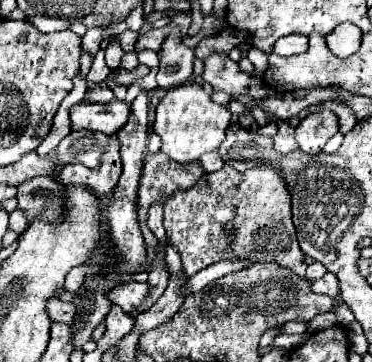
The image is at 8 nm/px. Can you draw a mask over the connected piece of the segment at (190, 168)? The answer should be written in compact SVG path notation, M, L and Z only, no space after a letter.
M147 154L145 166L139 182L139 224L144 241L149 248L155 248L157 239L145 224L147 210L157 200L167 200L175 190L187 190L197 184L197 180L203 176L203 168L199 162L193 164L179 164L167 154Z

